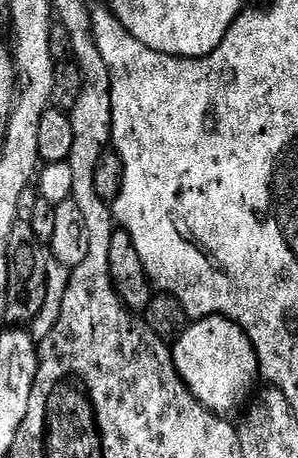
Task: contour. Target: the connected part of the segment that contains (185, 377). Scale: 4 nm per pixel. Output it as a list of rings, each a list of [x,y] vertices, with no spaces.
[[[214,316],[188,324],[187,330],[174,342],[173,352],[175,370],[191,394],[211,413],[238,414],[252,400],[255,381],[260,380],[259,360],[250,339],[234,321]]]

